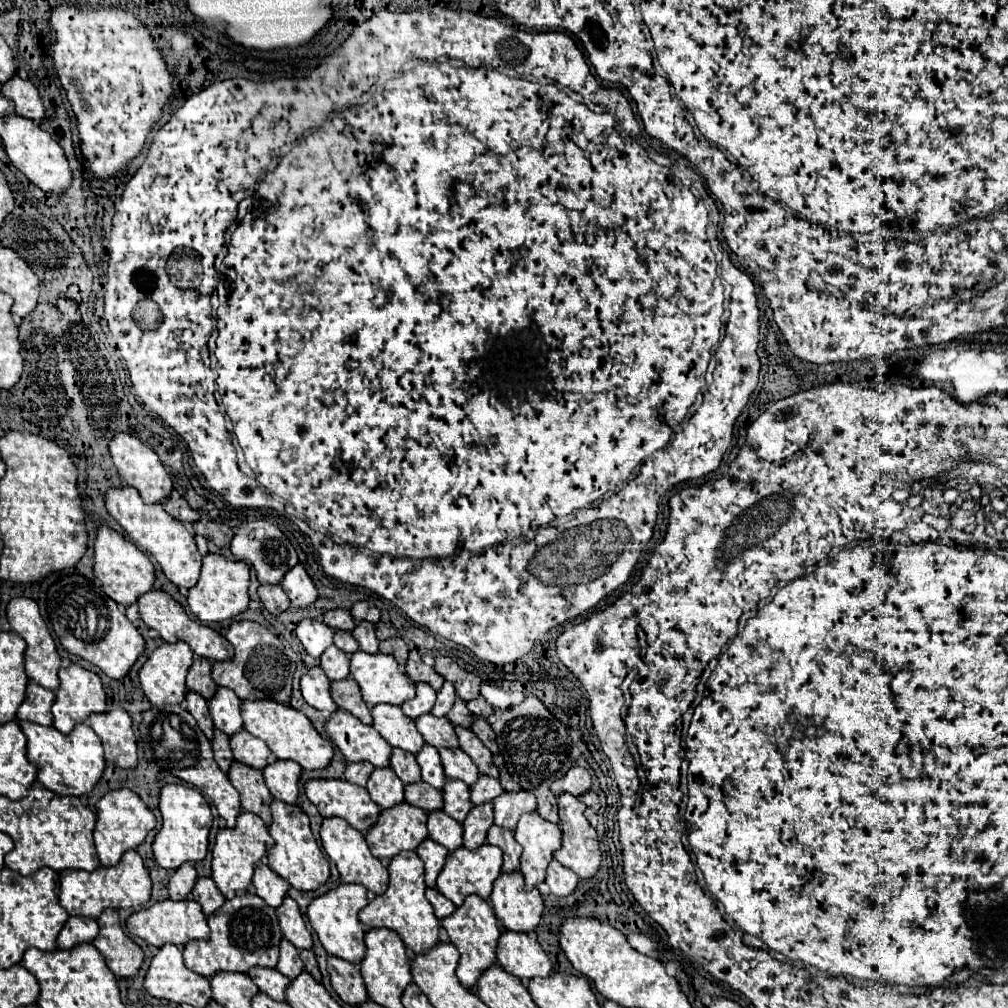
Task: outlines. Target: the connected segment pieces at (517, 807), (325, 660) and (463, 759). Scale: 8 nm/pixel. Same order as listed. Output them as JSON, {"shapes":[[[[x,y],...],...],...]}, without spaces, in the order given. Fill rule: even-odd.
{"shapes":[[[[505,791],[497,801],[493,801],[495,825],[505,829],[515,829],[519,817],[527,811],[537,809],[537,799],[529,791]]],[[[331,645],[321,657],[321,667],[325,671],[325,675],[331,679],[331,681],[339,681],[339,679],[345,679],[349,677],[349,657],[337,649],[335,645]]],[[[439,749],[439,755],[447,777],[459,779],[467,785],[473,785],[477,781],[479,771],[467,753],[463,753],[461,749]]]]}

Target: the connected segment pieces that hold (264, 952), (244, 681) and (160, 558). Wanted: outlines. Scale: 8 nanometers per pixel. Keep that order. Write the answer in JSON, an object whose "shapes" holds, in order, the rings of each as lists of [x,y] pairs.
{"shapes":[[[[255,893],[235,895],[227,899],[217,913],[207,917],[211,935],[209,941],[189,941],[183,947],[185,965],[195,973],[211,977],[219,971],[241,971],[247,973],[255,965],[275,967],[279,959],[279,941],[281,929],[275,917],[275,909],[267,907],[267,903]]],[[[233,621],[227,631],[227,641],[235,647],[235,655],[229,661],[215,661],[211,677],[219,687],[229,687],[239,699],[273,699],[287,703],[291,697],[291,681],[295,663],[285,657],[281,641],[255,621]]],[[[119,487],[119,489],[109,489],[105,493],[105,507],[107,507],[109,515],[123,527],[123,531],[129,535],[129,539],[141,551],[155,557],[155,561],[161,565],[165,577],[171,583],[175,583],[177,587],[187,587],[187,589],[197,583],[199,569],[201,569],[201,555],[197,551],[195,539],[181,521],[177,521],[175,517],[169,517],[169,513],[165,513],[163,505],[147,505],[141,501],[137,489]]]]}

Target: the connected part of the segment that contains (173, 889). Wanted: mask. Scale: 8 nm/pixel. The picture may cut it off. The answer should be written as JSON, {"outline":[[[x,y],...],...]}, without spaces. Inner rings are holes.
{"outline":[[[191,863],[181,865],[181,869],[175,869],[169,879],[169,899],[173,901],[185,899],[187,893],[191,893],[195,881],[197,881],[197,873]]]}

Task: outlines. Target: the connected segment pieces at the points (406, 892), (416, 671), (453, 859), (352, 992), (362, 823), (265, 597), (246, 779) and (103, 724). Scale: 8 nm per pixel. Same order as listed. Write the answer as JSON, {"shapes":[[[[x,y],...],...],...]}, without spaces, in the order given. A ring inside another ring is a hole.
{"shapes":[[[[399,853],[389,861],[389,887],[385,893],[375,895],[365,909],[361,909],[359,919],[367,927],[387,927],[399,933],[403,943],[413,953],[425,953],[429,947],[433,947],[439,941],[439,921],[433,913],[433,907],[425,899],[425,881],[423,881],[423,861],[417,857],[417,853]]],[[[407,661],[407,665],[405,665],[405,673],[413,679],[413,681],[425,681],[425,683],[429,683],[435,691],[439,691],[441,689],[441,685],[445,683],[445,679],[433,669],[433,667],[429,667],[429,665],[425,665],[425,663],[417,663],[417,661]]],[[[481,845],[475,851],[469,851],[465,847],[455,849],[453,853],[449,853],[447,861],[445,861],[445,869],[441,869],[439,877],[437,877],[437,889],[451,899],[455,905],[461,905],[463,899],[471,893],[477,893],[479,897],[487,899],[491,889],[493,889],[493,881],[499,877],[501,873],[501,865],[503,865],[503,853],[501,849],[497,849],[495,845]]],[[[329,955],[327,969],[329,969],[329,977],[331,977],[331,987],[337,991],[337,995],[345,1003],[359,1005],[367,999],[367,989],[363,985],[357,963]]],[[[311,779],[305,783],[305,793],[323,817],[343,817],[361,833],[367,833],[375,825],[381,811],[365,787],[345,779]]],[[[261,585],[259,587],[259,599],[263,601],[265,609],[271,615],[279,615],[281,611],[285,611],[289,607],[289,599],[287,599],[281,585]]],[[[235,761],[229,769],[229,781],[241,795],[241,807],[245,811],[259,815],[265,821],[265,825],[269,825],[271,823],[269,803],[273,801],[273,797],[265,787],[263,775],[257,769],[249,769],[249,765],[241,765],[239,761]]],[[[125,709],[91,713],[87,723],[99,735],[109,763],[123,769],[137,765],[137,737],[133,735],[131,717]]]]}

